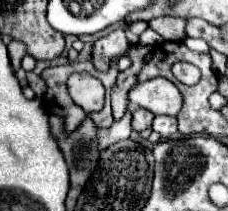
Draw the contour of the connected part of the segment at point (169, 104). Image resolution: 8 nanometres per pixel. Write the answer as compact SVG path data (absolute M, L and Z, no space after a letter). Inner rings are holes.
M148 79L138 83L130 95L130 105L144 107L154 115L178 115L182 109L182 95L168 79Z

